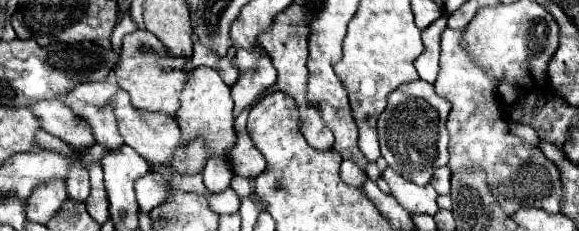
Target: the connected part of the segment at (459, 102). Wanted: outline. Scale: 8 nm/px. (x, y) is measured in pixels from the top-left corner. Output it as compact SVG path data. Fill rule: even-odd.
M446 29L442 33L442 53L440 53L440 71L434 81L434 89L440 97L452 103L446 127L450 131L450 161L448 169L480 169L486 173L486 183L504 209L506 215L512 215L520 207L540 207L548 213L560 213L562 201L562 183L558 167L544 157L538 147L516 139L514 133L504 123L502 111L496 105L496 87L494 79L486 75L480 67L474 65L470 55L458 45L464 31Z

